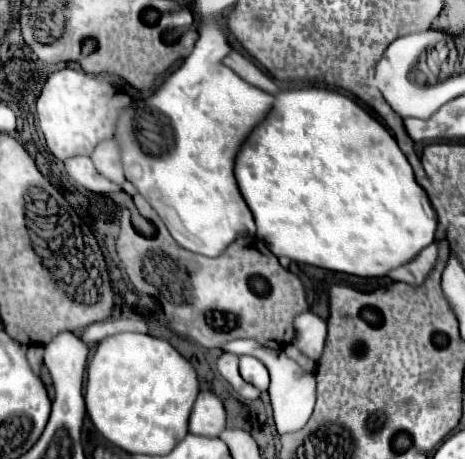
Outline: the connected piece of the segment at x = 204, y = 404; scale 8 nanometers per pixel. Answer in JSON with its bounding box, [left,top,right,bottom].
[189,390,225,436]

